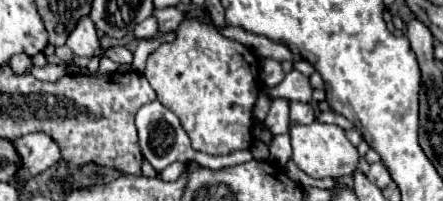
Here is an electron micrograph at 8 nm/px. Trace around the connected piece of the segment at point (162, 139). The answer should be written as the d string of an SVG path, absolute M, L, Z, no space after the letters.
M153 100L153 102L145 104L145 106L141 106L141 110L137 112L135 124L137 124L137 132L139 132L141 152L157 172L161 172L165 166L169 166L169 164L173 164L177 160L201 160L201 156L197 152L193 152L189 136L185 134L177 114L173 114L161 102Z

